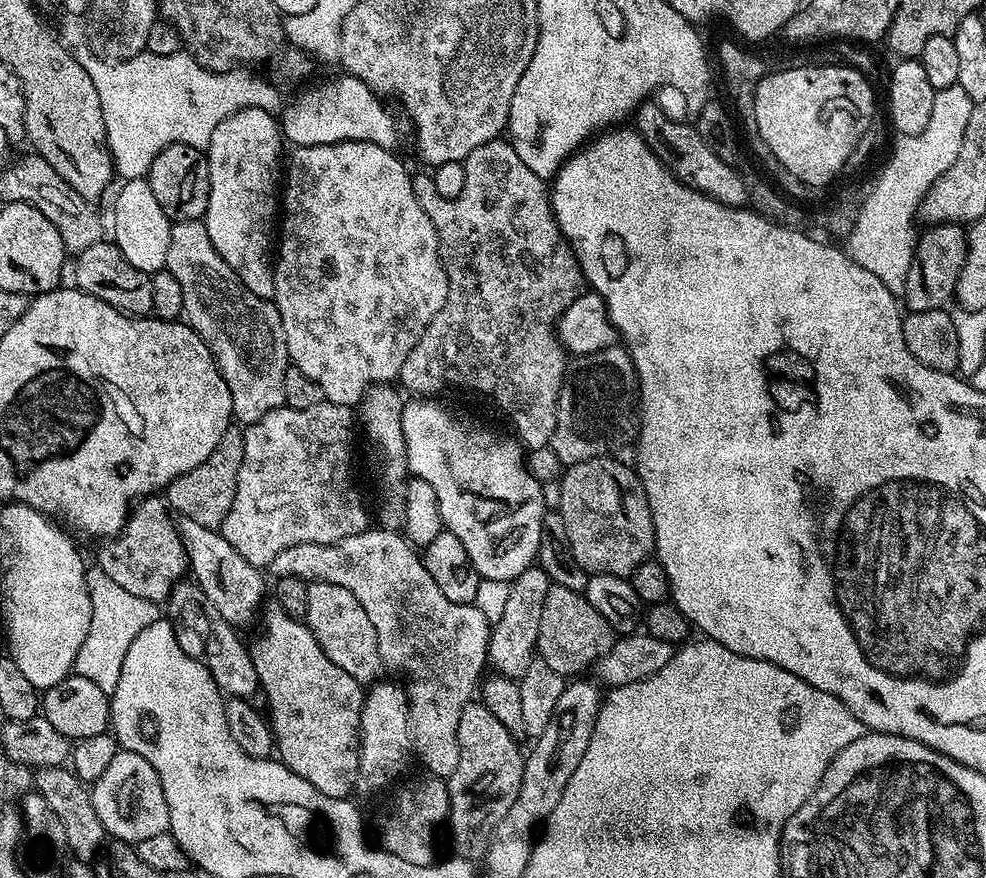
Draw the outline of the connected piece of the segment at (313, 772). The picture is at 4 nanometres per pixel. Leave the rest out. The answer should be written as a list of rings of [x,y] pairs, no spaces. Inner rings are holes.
[[[275,602],[263,609],[262,620],[263,616],[264,629],[256,641],[251,641],[250,651],[258,670],[262,696],[268,699],[266,712],[270,717],[278,759],[294,770],[298,778],[306,778],[314,790],[322,790],[322,794],[339,800],[351,797],[352,788],[354,792],[360,779],[360,719],[365,689],[354,678],[350,678],[342,666],[334,666],[334,662],[326,658],[322,646],[318,646],[318,638],[314,638],[303,619],[292,617]]]

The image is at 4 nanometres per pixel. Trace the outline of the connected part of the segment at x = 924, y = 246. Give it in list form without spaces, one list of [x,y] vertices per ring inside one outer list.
[[[934,224],[924,231],[919,233],[910,274],[906,274],[902,300],[908,312],[944,308],[947,300],[951,301],[956,295],[958,278],[968,257],[968,234],[961,225]]]

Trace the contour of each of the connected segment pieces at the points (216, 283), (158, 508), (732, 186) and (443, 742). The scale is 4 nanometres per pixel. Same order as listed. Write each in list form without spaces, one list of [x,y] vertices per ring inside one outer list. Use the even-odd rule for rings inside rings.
[[[203,219],[175,221],[170,230],[170,250],[166,254],[166,271],[178,278],[182,285],[182,302],[184,303],[183,319],[206,342],[210,354],[216,360],[218,370],[230,390],[232,415],[241,425],[247,426],[258,422],[270,410],[285,407],[284,383],[286,370],[290,366],[286,334],[282,330],[282,318],[272,300],[258,298],[250,294],[238,278],[238,274],[214,250],[210,234]]]
[[[156,494],[137,500],[124,521],[123,532],[105,539],[101,544],[104,545],[96,552],[95,563],[113,582],[118,582],[122,590],[138,594],[138,598],[153,602],[167,601],[172,587],[185,579],[190,568],[173,513]]]
[[[645,102],[634,113],[634,124],[640,137],[650,146],[650,150],[684,184],[698,190],[703,196],[714,198],[728,208],[745,207],[744,200],[750,196],[745,188],[745,177],[740,177],[735,167],[722,162],[702,138],[702,134],[691,123],[683,124],[672,116],[667,116],[658,105]]]
[[[383,526],[369,527],[333,544],[290,546],[290,550],[274,554],[266,568],[269,573],[272,571],[273,577],[276,578],[293,575],[294,578],[313,584],[330,582],[334,586],[342,586],[342,590],[350,590],[350,594],[354,594],[354,598],[362,602],[362,610],[366,610],[370,622],[374,622],[374,634],[378,634],[381,665],[387,671],[389,668],[392,672],[405,672],[408,675],[406,691],[415,755],[420,755],[421,762],[428,767],[427,771],[431,775],[441,778],[451,776],[460,753],[456,741],[460,710],[470,703],[468,680],[479,681],[485,675],[488,664],[490,623],[486,615],[482,614],[475,604],[450,602],[450,598],[446,598],[446,594],[438,590],[434,578],[430,578],[430,570],[426,570],[421,553],[409,544],[399,531]]]

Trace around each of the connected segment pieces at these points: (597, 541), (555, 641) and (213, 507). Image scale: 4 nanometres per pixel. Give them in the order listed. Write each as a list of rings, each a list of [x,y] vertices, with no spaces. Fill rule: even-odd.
[[[611,455],[595,456],[589,460],[569,463],[559,479],[562,498],[558,509],[562,522],[566,522],[566,538],[570,538],[570,550],[574,550],[574,562],[589,574],[614,574],[631,577],[632,571],[655,553],[654,522],[650,514],[650,502],[640,477],[631,467]]]
[[[552,585],[546,594],[546,603],[542,606],[542,622],[538,625],[538,642],[536,650],[538,659],[546,662],[551,670],[565,678],[576,678],[593,667],[597,660],[601,660],[618,639],[617,633],[590,606],[587,596],[583,592],[566,590],[566,586]]]
[[[229,426],[226,434],[222,434],[222,442],[218,442],[218,446],[214,446],[214,454],[210,454],[210,458],[206,458],[206,462],[194,466],[194,470],[174,478],[174,482],[168,485],[166,500],[171,511],[190,518],[190,522],[198,522],[198,526],[219,529],[226,514],[230,514],[230,506],[234,502],[234,494],[238,486],[238,470],[242,470],[243,453],[243,431],[239,427]]]

